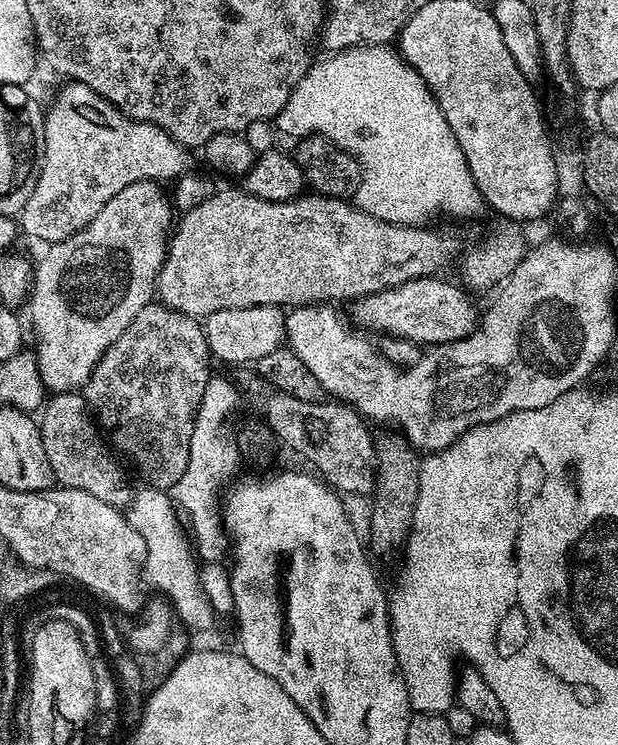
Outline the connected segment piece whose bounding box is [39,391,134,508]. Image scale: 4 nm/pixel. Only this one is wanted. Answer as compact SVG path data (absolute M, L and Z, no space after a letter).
M77 391L55 393L47 399L41 414L40 433L53 479L61 487L83 490L107 504L127 507L131 503L133 491L126 484L126 478L114 460L115 455L97 430L83 395Z

